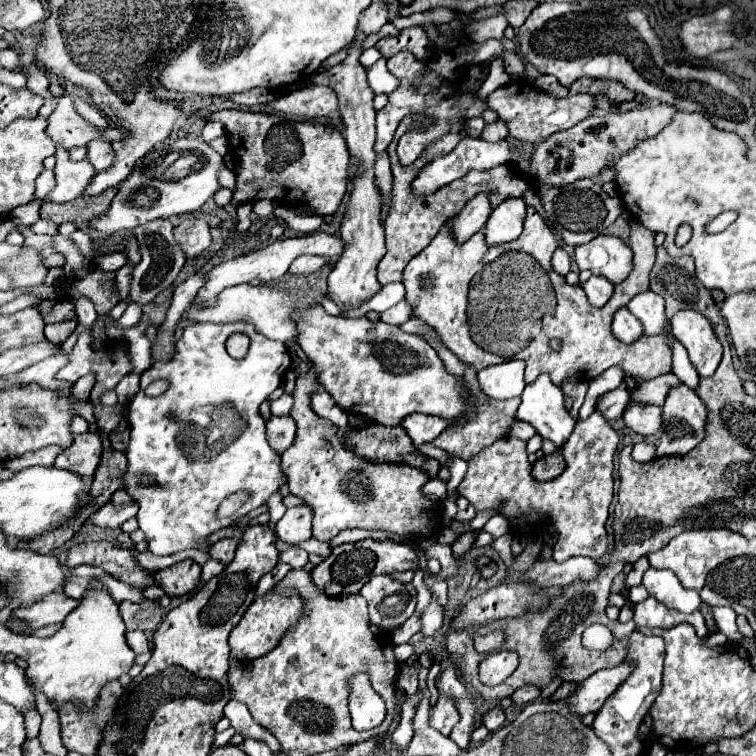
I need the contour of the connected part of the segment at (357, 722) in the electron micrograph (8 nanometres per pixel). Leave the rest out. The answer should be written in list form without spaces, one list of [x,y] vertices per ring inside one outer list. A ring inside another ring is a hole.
[[[356,674],[350,680],[350,684],[352,684],[352,694],[350,694],[352,726],[358,732],[380,726],[386,718],[386,704],[368,684],[368,676]]]

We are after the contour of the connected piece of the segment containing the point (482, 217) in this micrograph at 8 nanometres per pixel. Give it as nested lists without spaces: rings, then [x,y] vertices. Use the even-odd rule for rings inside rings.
[[[480,194],[480,196],[474,196],[466,206],[464,210],[454,218],[452,222],[452,232],[454,232],[454,238],[458,242],[464,242],[468,240],[472,234],[476,234],[478,230],[484,228],[488,216],[492,212],[492,206],[490,206],[490,194]]]

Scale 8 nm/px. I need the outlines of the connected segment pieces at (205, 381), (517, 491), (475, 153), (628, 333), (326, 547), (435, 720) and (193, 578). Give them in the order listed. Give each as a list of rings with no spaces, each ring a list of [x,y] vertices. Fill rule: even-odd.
[[[190,324],[182,330],[182,336],[176,344],[178,346],[170,360],[152,364],[140,376],[140,392],[128,404],[130,442],[124,452],[128,466],[122,480],[130,498],[140,506],[136,520],[140,524],[140,530],[146,534],[150,552],[156,556],[174,554],[188,548],[208,548],[206,536],[224,526],[230,526],[238,518],[246,516],[250,510],[262,506],[266,498],[278,492],[278,486],[284,482],[280,454],[272,452],[266,440],[266,426],[260,418],[258,408],[268,398],[268,394],[280,386],[282,376],[288,372],[292,364],[288,348],[280,342],[260,336],[248,324]],[[234,332],[246,334],[250,338],[248,354],[242,360],[236,360],[226,352],[226,340]],[[160,378],[168,380],[170,388],[156,398],[148,398],[144,394],[146,386]],[[140,474],[150,474],[154,478],[154,484],[144,488],[138,482]],[[242,490],[248,494],[244,506],[228,518],[218,518],[218,506],[230,494]]]
[[[596,410],[586,420],[576,424],[568,444],[564,444],[566,470],[552,482],[538,482],[530,474],[532,466],[528,462],[524,442],[518,438],[500,438],[468,462],[468,474],[458,490],[460,496],[468,498],[476,512],[500,508],[500,514],[510,520],[510,530],[530,534],[530,530],[542,528],[540,524],[530,524],[526,520],[530,514],[538,518],[552,518],[552,528],[556,530],[556,562],[564,562],[572,556],[588,556],[598,560],[608,552],[606,520],[608,506],[612,502],[612,470],[618,442],[620,438],[616,430],[612,430],[604,414]]]
[[[464,136],[458,146],[446,154],[446,156],[438,156],[432,162],[428,162],[416,176],[416,180],[412,182],[412,194],[414,196],[428,196],[438,192],[442,186],[466,176],[470,170],[490,170],[494,166],[502,166],[502,164],[518,164],[522,152],[516,146],[510,146],[508,140],[500,140],[500,142],[486,142],[482,138],[472,138],[472,136]]]
[[[620,308],[616,314],[614,314],[614,320],[612,320],[612,332],[616,338],[620,338],[622,342],[634,342],[642,336],[642,328],[640,328],[640,320],[636,320],[636,316],[632,316],[628,312],[628,308]]]
[[[306,540],[306,544],[298,544],[300,548],[304,548],[308,554],[318,554],[318,556],[328,556],[332,552],[330,548],[330,540],[328,542],[322,542],[322,540]]]
[[[442,696],[436,706],[430,708],[430,726],[440,730],[444,736],[450,736],[452,728],[459,722],[460,714],[456,712],[456,706],[452,704],[452,700],[448,700],[446,696]]]
[[[192,560],[178,562],[156,572],[156,584],[172,598],[192,592],[200,584],[200,564]]]

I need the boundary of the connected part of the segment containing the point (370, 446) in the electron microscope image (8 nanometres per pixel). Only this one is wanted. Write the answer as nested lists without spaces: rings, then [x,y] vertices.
[[[370,424],[368,428],[352,430],[344,436],[344,440],[346,446],[352,446],[358,456],[362,454],[364,458],[378,462],[404,462],[424,470],[430,478],[436,478],[442,468],[438,460],[422,456],[400,426]]]

